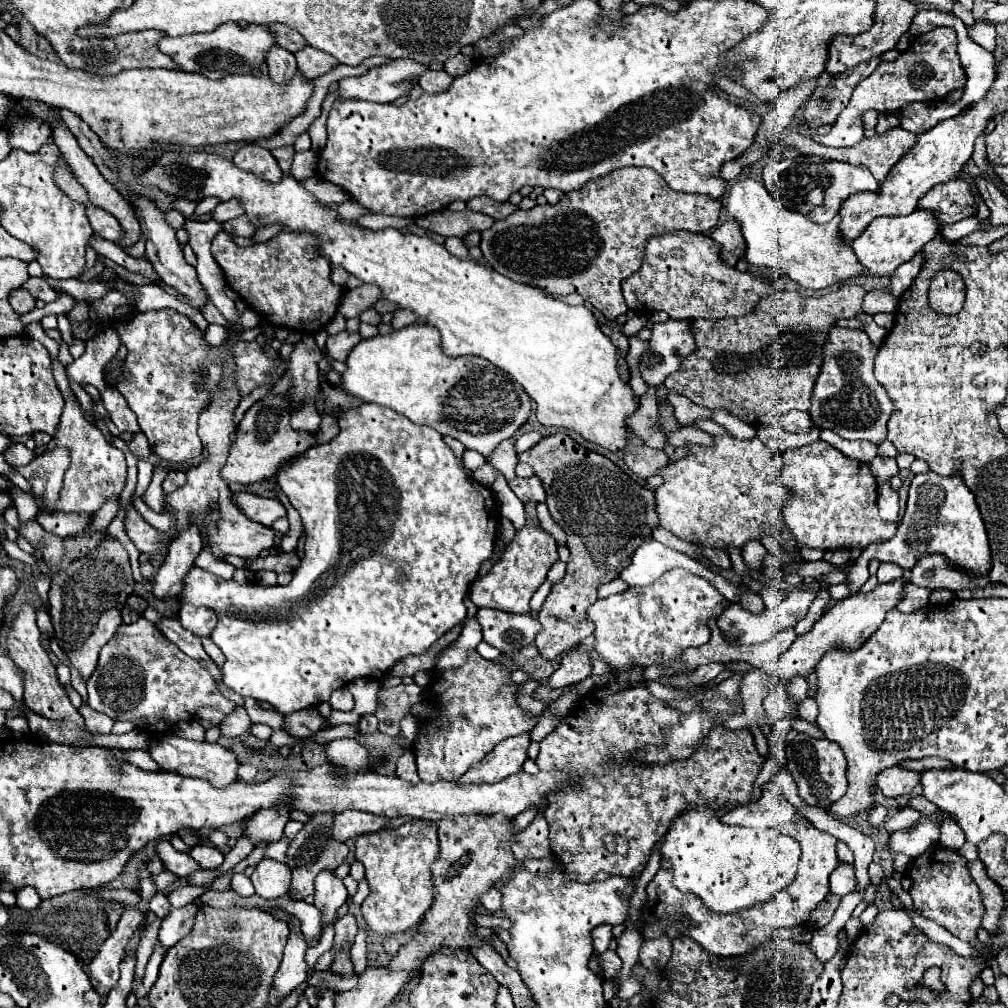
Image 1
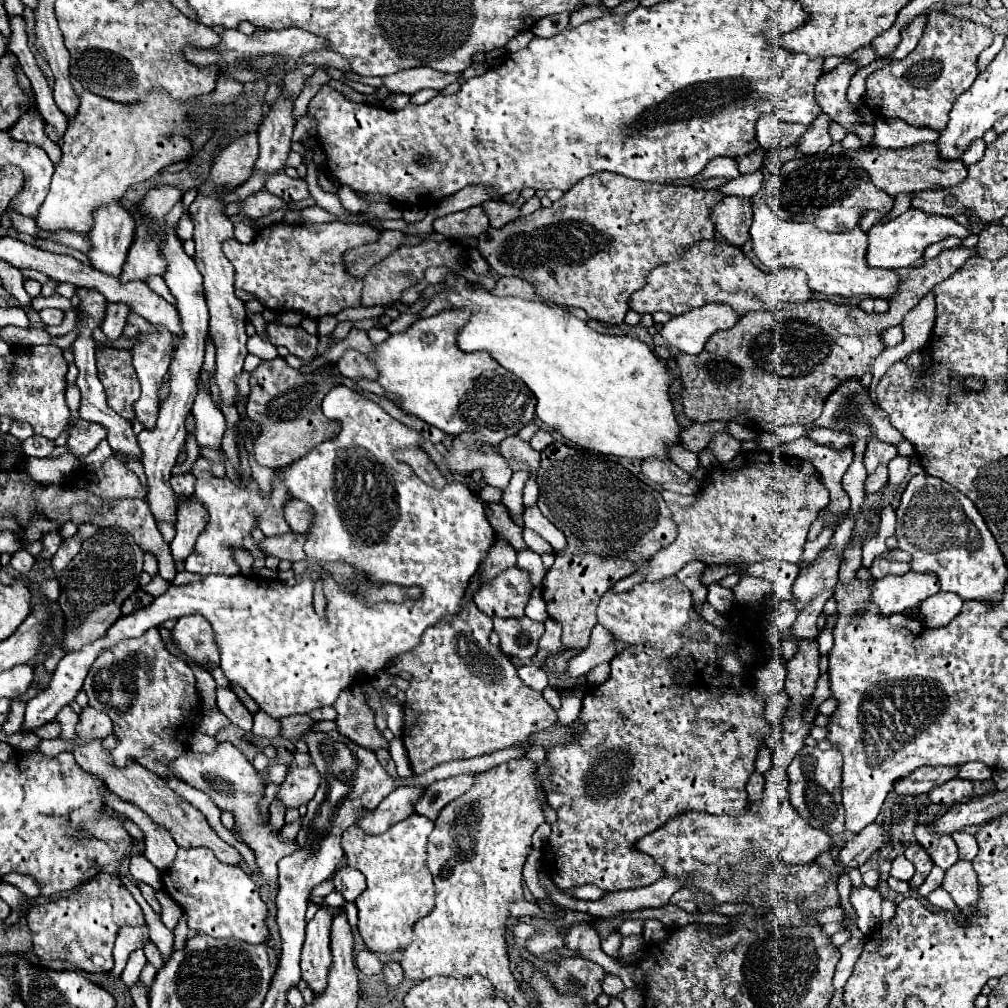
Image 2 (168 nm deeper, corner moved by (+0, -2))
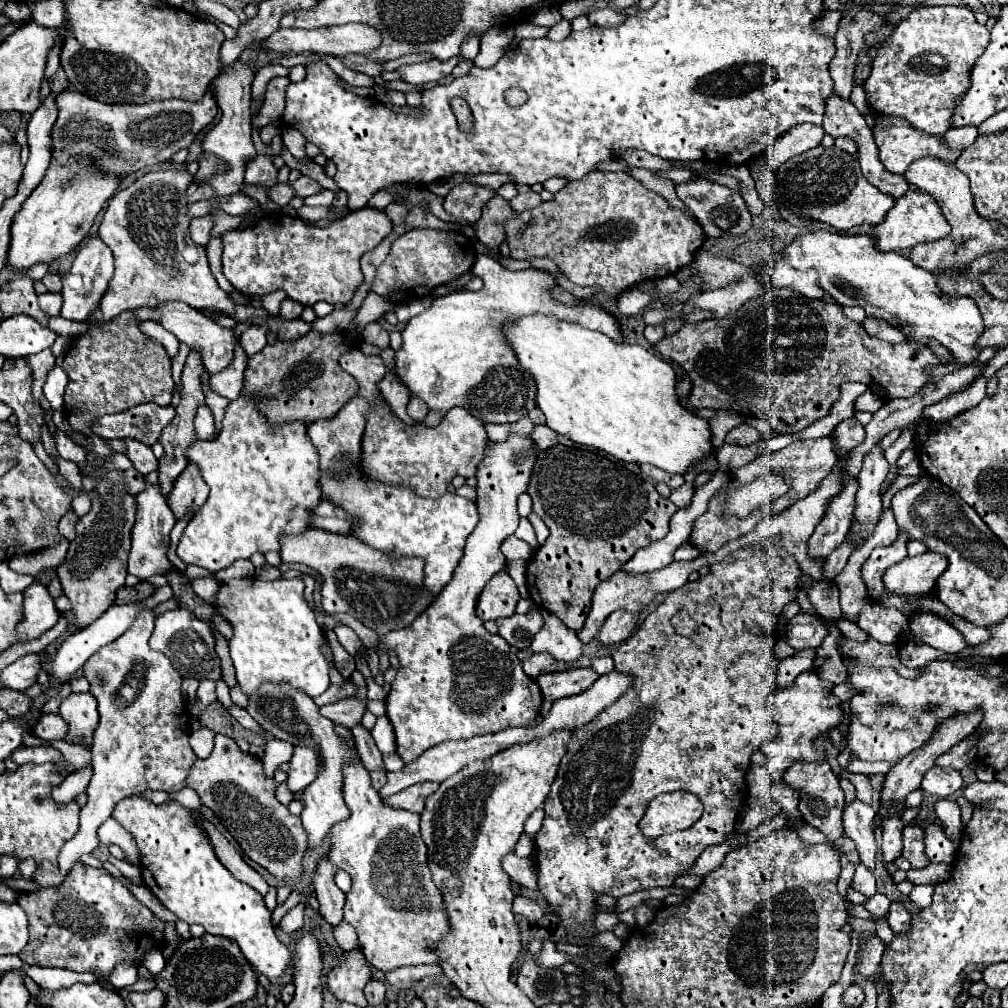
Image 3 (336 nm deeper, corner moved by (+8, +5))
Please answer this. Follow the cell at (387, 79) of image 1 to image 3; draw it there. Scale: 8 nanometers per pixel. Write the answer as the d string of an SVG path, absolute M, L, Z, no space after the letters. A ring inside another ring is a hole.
M462 56L454 58L454 60L440 60L432 59L426 62L414 62L414 64L404 64L398 68L398 74L401 75L402 80L414 84L422 85L428 82L438 82L442 78L452 74L452 68L462 60Z

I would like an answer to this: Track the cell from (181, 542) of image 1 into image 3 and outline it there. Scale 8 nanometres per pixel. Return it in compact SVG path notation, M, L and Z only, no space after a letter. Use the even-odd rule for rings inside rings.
M188 464L182 476L178 476L172 492L168 494L170 510L174 512L176 520L196 514L208 498L208 488L194 464Z

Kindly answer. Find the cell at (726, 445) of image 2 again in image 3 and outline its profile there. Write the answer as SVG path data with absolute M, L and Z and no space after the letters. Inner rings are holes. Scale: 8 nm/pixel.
M740 424L740 428L732 428L728 434L726 434L726 444L738 444L738 446L748 446L756 440L760 440L762 436L750 428L748 424Z

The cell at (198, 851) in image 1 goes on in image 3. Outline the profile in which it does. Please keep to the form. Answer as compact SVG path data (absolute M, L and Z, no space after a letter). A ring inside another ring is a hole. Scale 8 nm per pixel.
M142 796L122 800L112 812L112 816L132 832L142 856L142 880L158 900L180 920L200 924L208 934L236 940L256 972L264 974L270 982L276 982L290 964L292 952L276 938L270 920L272 912L264 906L264 898L258 896L252 886L236 880L218 862L206 834L194 824L194 814L194 810L188 810L174 800L156 806Z

